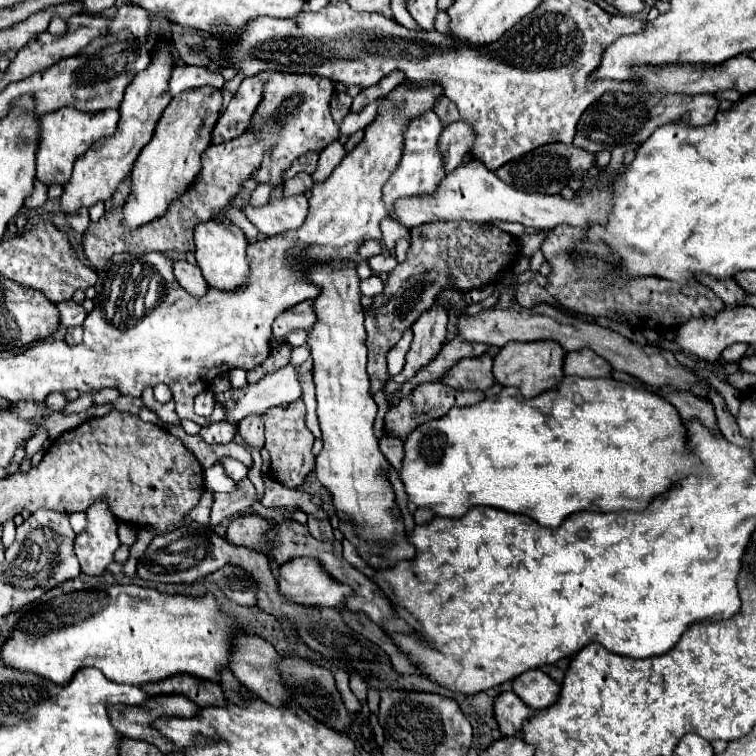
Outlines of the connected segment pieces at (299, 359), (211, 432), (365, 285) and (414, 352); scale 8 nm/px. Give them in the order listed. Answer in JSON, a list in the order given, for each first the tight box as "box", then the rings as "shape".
[{"box":[289,346,311,365],"shape":[[[306,346],[293,347],[289,363],[292,365],[301,365],[310,357],[311,353],[308,347]]]},{"box":[201,421,237,443],"shape":[[[219,421],[219,423],[211,423],[209,427],[201,429],[201,437],[207,441],[207,443],[229,443],[233,441],[237,433],[237,425],[229,423],[229,421]]]},{"box":[361,277,383,297],"shape":[[[369,277],[369,279],[363,279],[361,281],[361,293],[363,295],[369,295],[369,297],[375,297],[383,291],[383,281],[379,277]]]},{"box":[385,303,449,399],"shape":[[[433,303],[433,307],[429,311],[425,311],[423,315],[419,315],[417,323],[413,325],[413,341],[411,341],[411,349],[407,353],[407,363],[405,369],[393,377],[387,387],[385,387],[385,395],[387,399],[393,397],[393,393],[407,381],[411,379],[421,367],[425,367],[443,347],[445,343],[445,333],[447,333],[447,317],[449,313],[449,303]]]}]

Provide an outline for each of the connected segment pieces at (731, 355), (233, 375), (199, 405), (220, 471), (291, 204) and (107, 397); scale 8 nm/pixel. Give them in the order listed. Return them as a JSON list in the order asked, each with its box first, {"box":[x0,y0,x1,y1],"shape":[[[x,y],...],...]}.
[{"box":[722,343,747,363],"shape":[[[735,343],[723,351],[722,360],[728,363],[738,362],[744,356],[747,348],[747,344]]]},{"box":[229,369,247,389],"shape":[[[233,369],[233,371],[229,371],[229,379],[231,379],[233,389],[243,389],[247,385],[247,371],[245,369]]]},{"box":[195,389,215,415],"shape":[[[205,389],[195,399],[195,413],[197,415],[211,415],[213,413],[213,405],[215,405],[215,395],[209,389]]]},{"box":[205,461,237,493],"shape":[[[217,461],[209,469],[205,469],[205,485],[213,493],[233,493],[237,489],[237,483],[227,477],[223,465]]]},{"box":[243,195,307,235],"shape":[[[293,195],[283,199],[269,199],[261,207],[245,205],[243,213],[263,235],[277,235],[301,227],[307,217],[307,209],[307,197]]]},{"box":[93,388,121,405],"shape":[[[105,388],[98,391],[94,395],[93,402],[96,403],[97,405],[113,403],[120,395],[121,393],[117,389]]]}]

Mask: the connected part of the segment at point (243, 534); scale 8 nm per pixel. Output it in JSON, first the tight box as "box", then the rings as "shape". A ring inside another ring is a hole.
{"box":[227,513,273,553],"shape":[[[245,513],[239,515],[231,521],[231,525],[227,527],[227,539],[233,545],[245,545],[245,547],[253,547],[257,551],[269,553],[269,545],[265,539],[265,533],[271,529],[273,525],[265,519],[261,519],[255,513]]]}

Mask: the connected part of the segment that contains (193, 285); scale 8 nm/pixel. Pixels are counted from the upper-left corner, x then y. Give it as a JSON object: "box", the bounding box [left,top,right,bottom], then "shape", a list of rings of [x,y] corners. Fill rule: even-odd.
{"box":[173,259,207,297],"shape":[[[177,259],[173,263],[173,271],[175,271],[177,283],[185,291],[189,291],[191,295],[197,295],[199,297],[199,295],[203,295],[207,291],[207,283],[205,283],[205,279],[201,275],[201,269],[197,265],[189,263],[187,259]]]}

